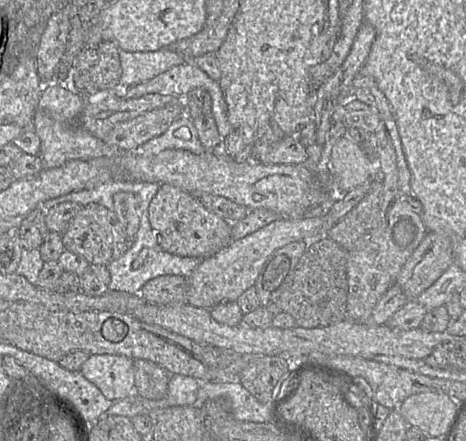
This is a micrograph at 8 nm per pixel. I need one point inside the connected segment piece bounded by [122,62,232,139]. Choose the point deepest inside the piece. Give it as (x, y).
(178, 81)

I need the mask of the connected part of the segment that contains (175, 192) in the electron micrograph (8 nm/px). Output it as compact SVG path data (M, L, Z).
M161 184L149 205L148 219L152 229L159 236L159 244L162 249L177 256L205 259L221 251L232 242L230 222L209 212L196 196L170 184Z

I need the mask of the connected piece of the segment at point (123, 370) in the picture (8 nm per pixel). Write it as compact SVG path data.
M92 354L82 364L80 372L108 400L117 402L134 392L133 361L123 355Z

